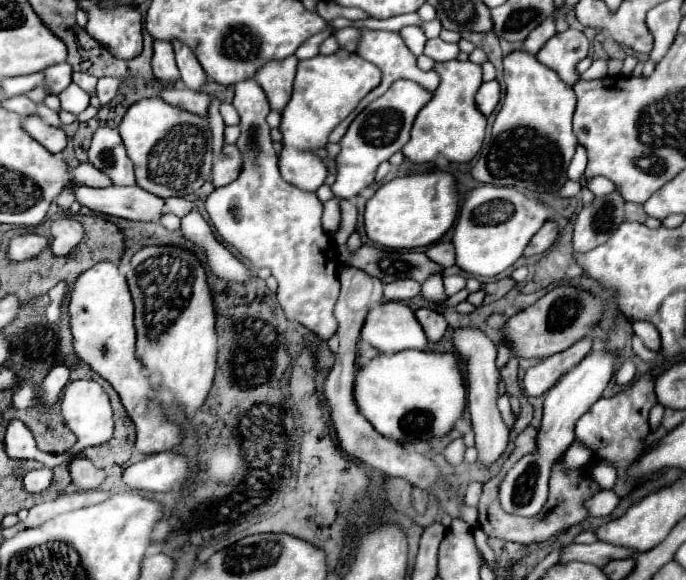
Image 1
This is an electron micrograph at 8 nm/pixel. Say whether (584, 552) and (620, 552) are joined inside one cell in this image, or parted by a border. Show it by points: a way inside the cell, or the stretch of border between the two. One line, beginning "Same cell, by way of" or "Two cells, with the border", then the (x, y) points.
Same cell, by way of (602, 551)

